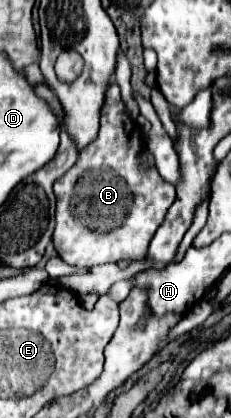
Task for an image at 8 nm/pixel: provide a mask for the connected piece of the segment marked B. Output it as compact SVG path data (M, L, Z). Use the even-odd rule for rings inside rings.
M112 82L108 88L108 98L104 102L104 112L100 118L98 138L88 150L80 152L76 164L54 182L56 194L56 230L54 230L54 246L64 262L76 268L92 268L106 262L118 262L120 258L144 258L148 250L148 242L152 234L158 230L160 222L164 222L168 208L176 198L176 190L172 184L164 182L156 168L144 172L138 168L142 152L140 128L132 122L120 100L120 86Z

